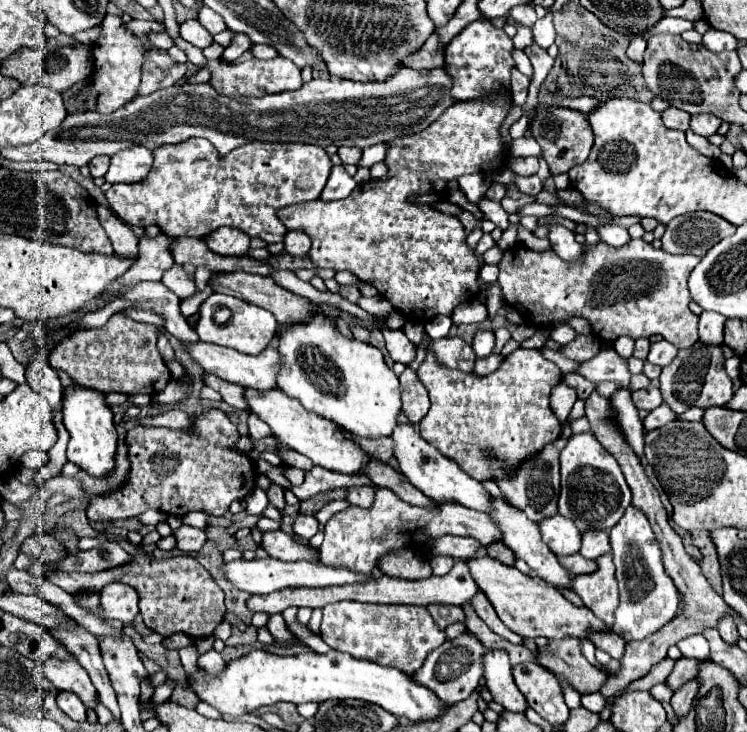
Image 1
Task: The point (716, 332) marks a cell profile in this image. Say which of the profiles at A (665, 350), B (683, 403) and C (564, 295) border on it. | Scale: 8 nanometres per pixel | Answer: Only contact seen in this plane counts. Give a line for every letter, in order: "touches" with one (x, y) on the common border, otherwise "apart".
A: apart
B: touches (709, 343)
C: touches (697, 329)

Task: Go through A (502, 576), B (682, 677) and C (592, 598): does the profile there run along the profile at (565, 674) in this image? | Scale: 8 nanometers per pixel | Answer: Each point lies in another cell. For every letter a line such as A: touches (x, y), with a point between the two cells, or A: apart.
A: touches (565, 637)
B: apart
C: apart

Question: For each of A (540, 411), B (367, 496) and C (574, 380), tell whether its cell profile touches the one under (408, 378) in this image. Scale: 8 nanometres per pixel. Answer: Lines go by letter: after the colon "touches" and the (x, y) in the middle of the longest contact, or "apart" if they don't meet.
A: touches (427, 393)
B: apart
C: apart

